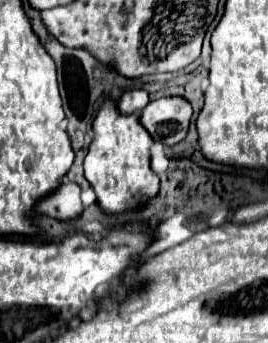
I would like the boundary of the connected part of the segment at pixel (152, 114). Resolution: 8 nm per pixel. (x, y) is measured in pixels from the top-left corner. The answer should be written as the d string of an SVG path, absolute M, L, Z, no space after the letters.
M163 97L151 101L139 115L139 123L147 129L153 141L177 145L187 135L191 105L181 97Z

